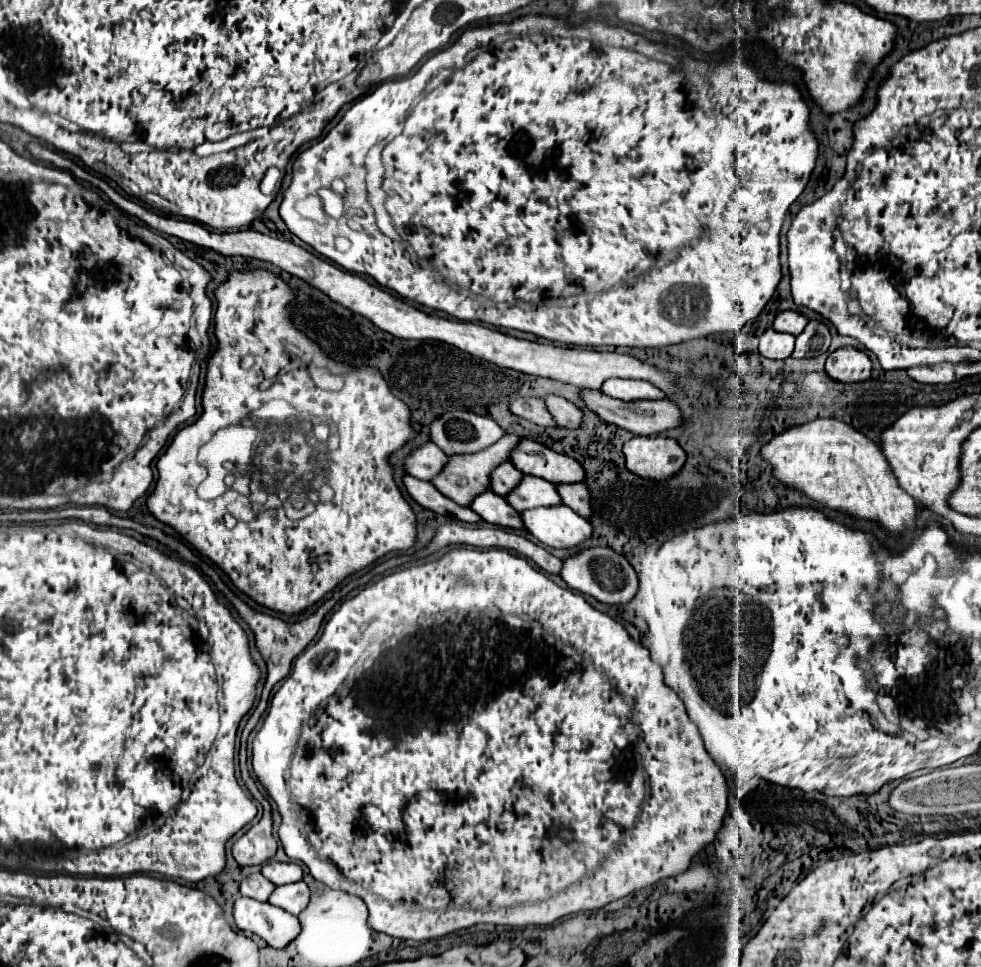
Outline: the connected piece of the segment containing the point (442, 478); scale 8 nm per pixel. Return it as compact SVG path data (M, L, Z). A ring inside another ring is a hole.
M504 434L496 444L484 448L484 452L472 452L468 456L448 456L446 466L442 468L442 472L438 472L438 476L434 476L430 480L430 484L434 488L438 488L438 492L442 492L444 496L448 496L450 500L454 500L460 506L468 506L468 502L488 490L488 474L492 468L496 468L500 462L508 460L508 450L512 450L512 444L516 444L518 436L516 434Z

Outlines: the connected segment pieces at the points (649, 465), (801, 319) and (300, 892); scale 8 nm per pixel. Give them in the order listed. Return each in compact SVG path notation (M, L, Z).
M660 434L634 436L624 444L622 452L630 472L652 480L664 480L676 474L686 460L686 454L676 440Z
M784 310L784 312L776 314L772 328L778 330L778 332L788 332L788 334L798 336L804 330L806 324L808 324L808 318L802 312L798 312L798 310Z
M300 880L300 882L294 882L294 884L276 886L272 896L268 898L268 902L272 906L278 906L278 908L290 912L292 916L298 916L304 910L304 906L308 904L308 898L310 898L308 886Z

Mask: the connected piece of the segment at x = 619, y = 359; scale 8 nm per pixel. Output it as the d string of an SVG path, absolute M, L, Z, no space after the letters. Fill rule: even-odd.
M28 142L26 150L44 162L54 164L56 168L68 170L70 174L74 174L80 180L86 180L90 184L94 184L96 188L100 188L118 208L122 208L126 214L140 218L144 224L148 224L152 230L158 230L162 234L168 236L178 236L182 240L188 240L192 244L204 246L204 248L212 248L220 254L226 256L246 256L246 258L256 258L256 260L264 260L270 262L274 266L278 266L280 270L294 274L302 280L306 280L310 286L316 286L318 290L322 290L324 294L328 294L334 302L342 304L348 310L354 310L362 316L366 316L370 322L374 322L378 328L382 328L384 332L390 332L396 338L404 338L404 340L440 340L446 342L450 346L456 346L476 358L482 358L486 362L492 362L500 368L512 368L516 372L524 372L524 374L532 374L532 376L542 376L542 378L552 378L552 380L560 380L566 384L574 384L578 388L594 388L600 390L602 382L608 378L636 378L636 380L646 380L652 382L654 386L658 386L660 390L664 390L666 394L672 390L672 382L674 376L666 374L650 364L644 364L628 354L616 354L616 352L596 352L596 350L576 350L576 348L562 348L562 346L552 346L552 344L538 344L538 342L530 342L530 340L518 340L512 336L506 336L498 330L490 330L486 326L474 324L474 322L460 322L460 320L446 320L440 316L430 316L424 314L422 310L406 304L404 300L394 298L390 292L368 284L362 276L358 274L350 274L346 270L340 270L338 266L330 264L328 260L322 260L314 254L310 254L308 250L304 250L302 246L296 246L290 240L278 240L272 238L268 234L262 232L254 232L254 230L242 230L242 232L214 232L208 230L206 226L192 222L192 220L178 220L178 218L168 218L168 216L160 216L132 200L128 200L126 196L118 194L104 178L88 172L86 168L82 168L78 162L74 162L70 156L60 154L48 146L42 146L38 142Z

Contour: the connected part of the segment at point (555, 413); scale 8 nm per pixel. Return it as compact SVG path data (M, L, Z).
M548 394L544 398L544 404L548 408L548 412L552 414L552 418L556 420L558 426L566 426L566 428L576 428L582 420L582 412L576 404L568 402L566 398L560 398L556 394Z

